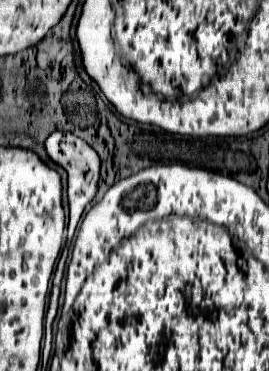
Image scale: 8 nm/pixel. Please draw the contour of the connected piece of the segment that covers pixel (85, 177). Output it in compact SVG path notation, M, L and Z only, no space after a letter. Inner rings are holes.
M52 132L52 134L48 136L46 150L48 150L48 156L68 172L68 206L70 206L70 216L68 216L65 245L61 250L62 254L60 254L54 270L52 290L50 290L50 292L52 292L52 294L50 294L50 302L58 302L60 286L62 286L70 247L75 238L78 223L82 216L82 212L84 212L84 208L94 200L94 196L96 196L96 192L98 192L98 180L100 180L100 156L98 156L98 152L96 152L86 140L74 136L72 132Z

